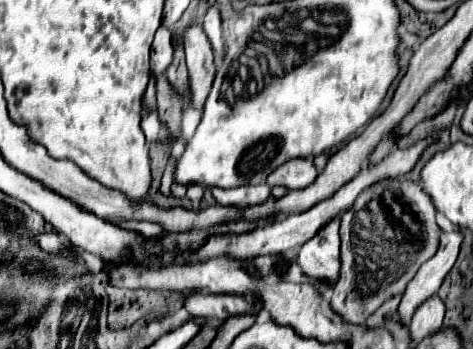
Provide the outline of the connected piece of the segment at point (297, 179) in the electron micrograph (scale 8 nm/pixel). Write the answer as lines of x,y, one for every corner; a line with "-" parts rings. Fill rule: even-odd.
292,158
278,166
268,178
268,186
286,186
288,190
298,190
314,182
318,170
312,164
312,158

